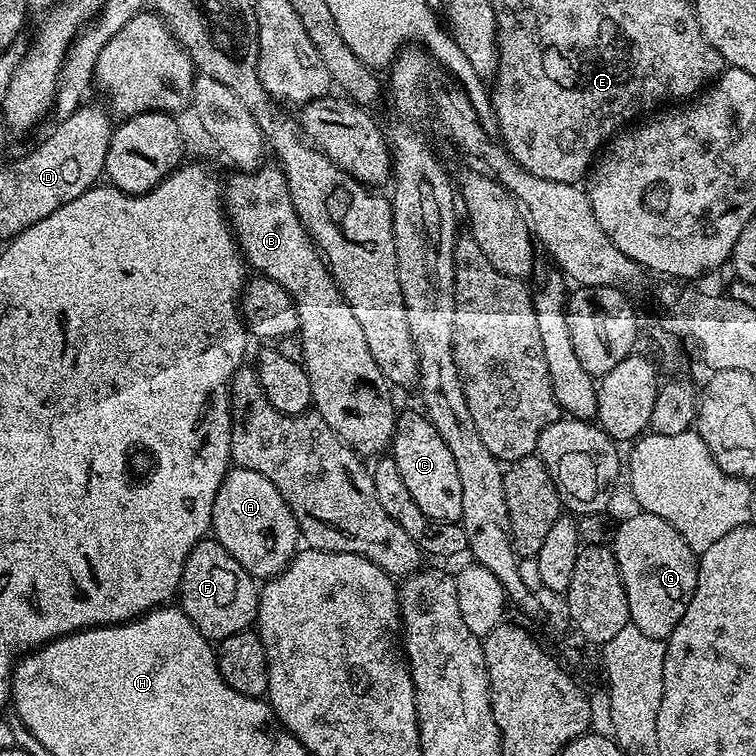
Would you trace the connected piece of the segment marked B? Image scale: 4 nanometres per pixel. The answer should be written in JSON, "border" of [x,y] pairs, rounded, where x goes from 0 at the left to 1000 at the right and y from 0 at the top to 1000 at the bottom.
{"border":[[[345,220],[337,226],[313,226],[294,249],[294,269],[299,290],[323,340],[335,361],[361,370],[384,389],[394,410],[401,483],[410,500],[410,516],[417,549],[425,550],[478,604],[501,604],[519,590],[526,540],[519,536],[519,524],[508,516],[485,516],[460,505],[509,504],[489,458],[479,442],[479,430],[468,421],[468,410],[450,388],[444,369],[423,337],[407,306],[399,299],[384,262],[376,224],[369,220]]]}

